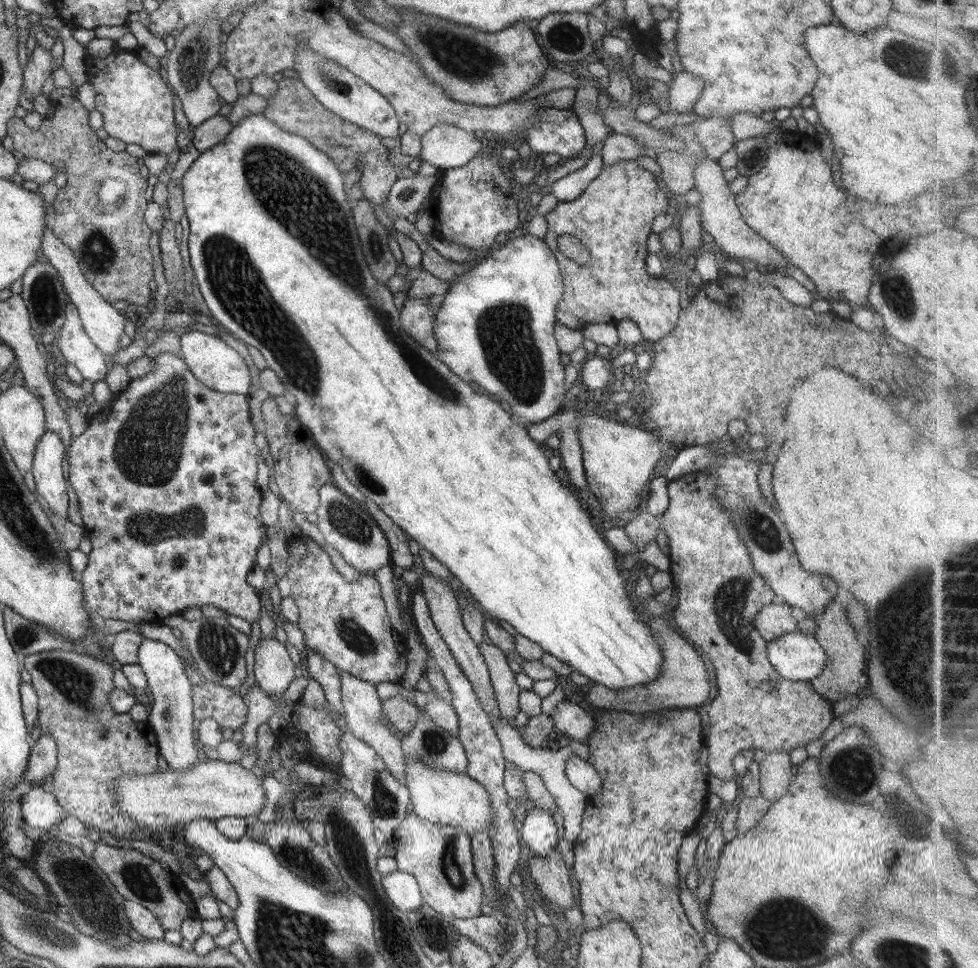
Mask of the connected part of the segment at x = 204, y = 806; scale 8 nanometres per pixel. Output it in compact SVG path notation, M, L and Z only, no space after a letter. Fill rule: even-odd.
M219 759L207 762L196 762L189 769L171 771L167 768L163 773L151 775L125 775L114 780L112 793L116 794L118 809L132 818L142 828L146 838L157 838L158 834L172 824L183 824L186 820L204 818L214 822L221 817L241 817L260 814L264 805L265 789L261 777L255 776L250 770L245 770L239 763L223 762Z

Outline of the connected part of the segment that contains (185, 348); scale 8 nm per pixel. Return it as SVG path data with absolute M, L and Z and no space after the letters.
M186 330L179 336L180 358L184 360L191 374L208 389L220 393L235 393L247 395L250 387L250 376L245 359L239 356L219 337L205 334L202 331Z

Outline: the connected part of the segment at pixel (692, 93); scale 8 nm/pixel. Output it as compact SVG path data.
M681 72L673 75L667 84L667 100L673 113L687 113L692 111L692 106L704 87L701 78L693 74Z

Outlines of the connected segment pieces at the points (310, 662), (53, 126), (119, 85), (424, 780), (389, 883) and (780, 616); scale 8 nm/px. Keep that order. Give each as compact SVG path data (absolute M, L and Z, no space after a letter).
M307 651L307 670L310 678L322 686L326 704L341 713L340 680L334 664L315 651Z
M74 100L66 106L54 105L53 115L45 117L36 130L27 127L17 117L10 118L7 121L8 133L13 141L13 149L23 157L38 159L51 166L56 162L63 162L62 172L65 174L66 185L58 189L52 201L54 221L51 229L54 237L74 254L83 278L107 303L123 300L127 304L145 306L153 296L151 253L147 246L152 230L144 223L144 210L148 202L143 197L143 192L147 188L147 182L139 173L138 159L125 151L112 152L106 148L95 131L87 125L87 115L87 109L78 100Z
M113 49L105 58L87 62L87 74L95 93L94 108L102 116L102 128L109 138L121 140L125 145L136 144L146 154L169 155L179 150L175 141L173 121L173 94L170 88L147 68L133 51Z
M414 754L405 758L405 783L413 805L412 812L421 821L439 823L464 832L471 838L474 832L484 832L491 841L494 824L488 806L488 794L485 789L465 774L450 771L433 771L427 768Z
M389 866L381 876L381 884L389 902L405 914L423 904L416 880L406 872L399 872Z
M779 604L765 605L754 616L753 627L758 635L766 641L773 640L783 634L795 633L798 631L794 609Z

